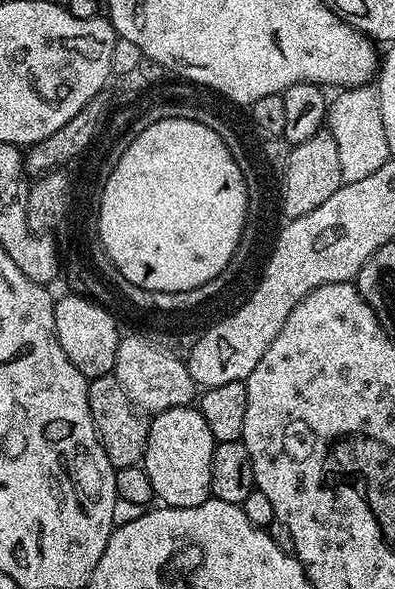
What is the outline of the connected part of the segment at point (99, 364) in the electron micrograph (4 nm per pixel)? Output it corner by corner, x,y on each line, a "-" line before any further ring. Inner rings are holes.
65,293
53,305
55,313
55,337
59,345
63,345
63,353
67,353
67,361
79,369
86,379
98,379
113,374
115,353
123,338
123,331
117,328
118,316
108,306
87,299
76,293

